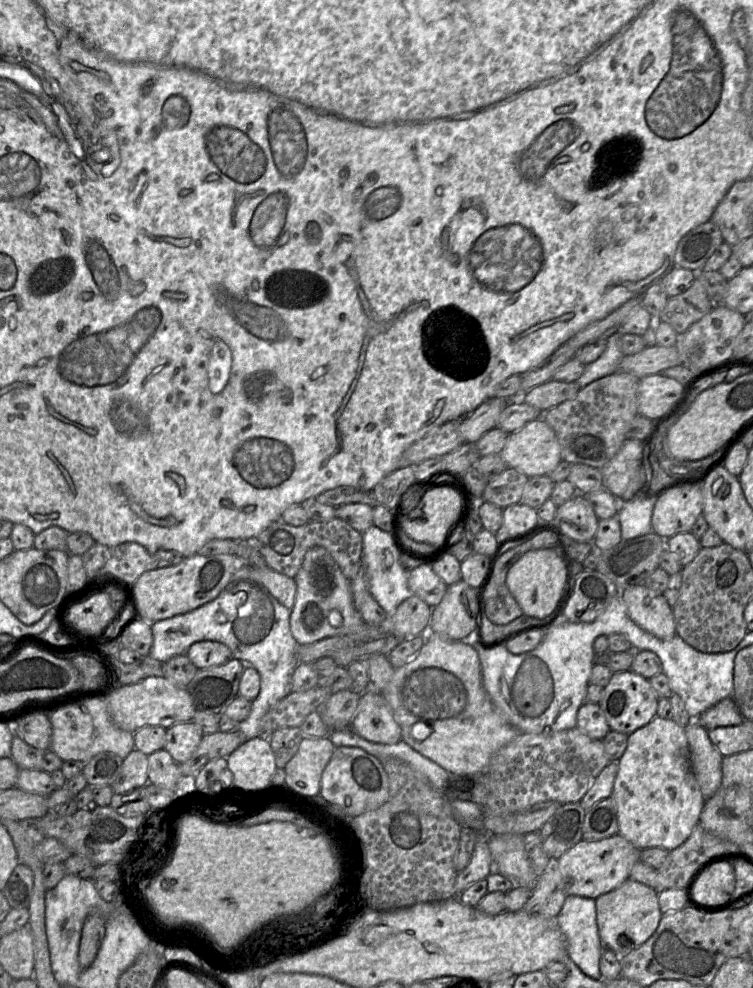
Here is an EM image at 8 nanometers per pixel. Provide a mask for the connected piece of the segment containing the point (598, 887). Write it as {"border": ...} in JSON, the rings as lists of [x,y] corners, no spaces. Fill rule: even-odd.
{"border":[[[619,834],[596,842],[581,840],[553,861],[561,873],[558,889],[567,896],[575,895],[596,899],[629,879],[633,865],[640,861],[640,851]]]}

